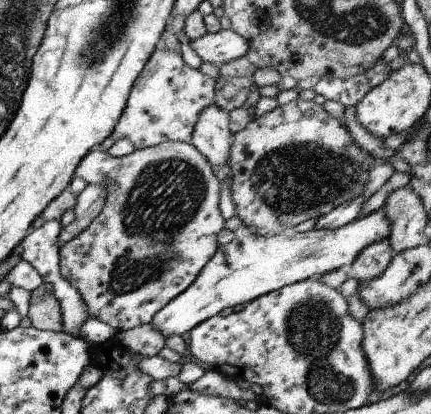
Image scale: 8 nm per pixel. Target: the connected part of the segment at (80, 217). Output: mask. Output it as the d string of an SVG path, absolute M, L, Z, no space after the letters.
M86 184L86 187L76 196L76 203L72 208L74 219L58 233L58 248L74 239L80 231L100 213L106 199L106 189L100 185Z

